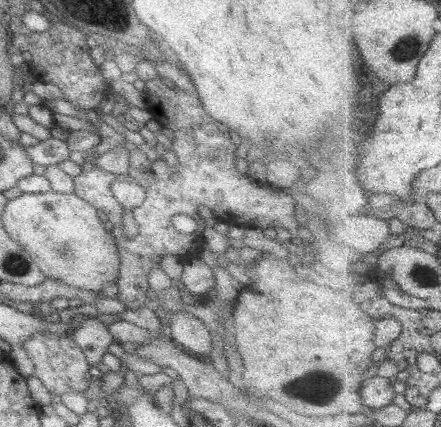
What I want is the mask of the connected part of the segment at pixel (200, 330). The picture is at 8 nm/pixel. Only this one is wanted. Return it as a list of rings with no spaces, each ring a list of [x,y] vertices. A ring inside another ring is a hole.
[[[182,308],[171,313],[168,326],[171,340],[175,340],[185,353],[203,359],[208,359],[212,355],[210,327],[201,319],[191,316]]]

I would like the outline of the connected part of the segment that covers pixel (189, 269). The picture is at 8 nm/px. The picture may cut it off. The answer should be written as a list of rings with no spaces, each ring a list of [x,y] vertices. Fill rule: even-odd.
[[[199,258],[182,264],[180,276],[182,288],[185,288],[192,296],[209,297],[215,286],[212,270]]]

